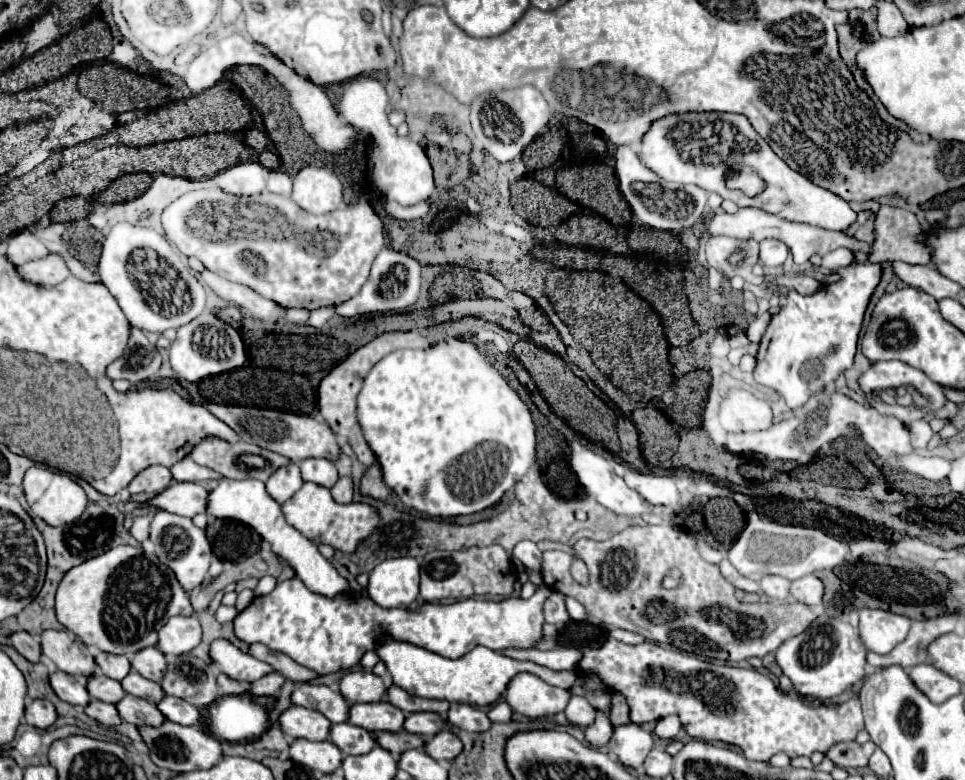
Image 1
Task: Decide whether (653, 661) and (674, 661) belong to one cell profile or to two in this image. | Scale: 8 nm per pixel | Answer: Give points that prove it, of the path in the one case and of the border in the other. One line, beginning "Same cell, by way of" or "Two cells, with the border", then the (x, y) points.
Same cell, by way of (663, 660)

